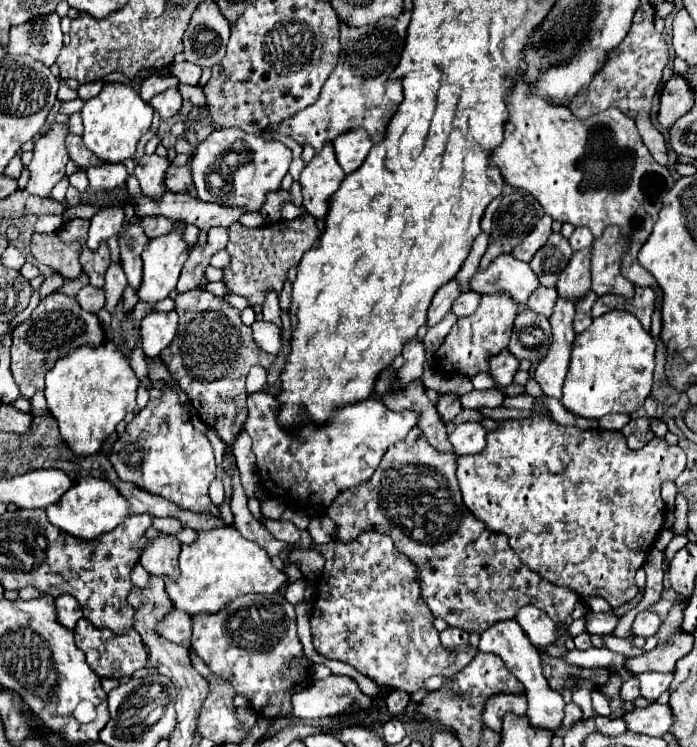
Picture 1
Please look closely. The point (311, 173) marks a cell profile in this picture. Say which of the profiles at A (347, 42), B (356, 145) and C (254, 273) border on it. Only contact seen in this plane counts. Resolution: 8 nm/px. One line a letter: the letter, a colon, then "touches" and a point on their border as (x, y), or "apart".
A: touches (323, 145)
B: touches (336, 159)
C: touches (311, 215)

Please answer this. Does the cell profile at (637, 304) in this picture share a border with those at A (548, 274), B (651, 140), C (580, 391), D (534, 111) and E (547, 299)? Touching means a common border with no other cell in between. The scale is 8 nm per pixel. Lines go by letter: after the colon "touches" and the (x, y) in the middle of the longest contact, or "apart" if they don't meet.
A: apart
B: apart
C: touches (638, 320)
D: touches (648, 287)
E: apart

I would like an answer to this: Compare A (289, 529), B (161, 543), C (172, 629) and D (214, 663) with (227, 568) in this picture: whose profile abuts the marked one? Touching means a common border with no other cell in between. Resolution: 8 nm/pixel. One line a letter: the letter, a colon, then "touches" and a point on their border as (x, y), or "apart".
A: apart
B: touches (177, 564)
C: touches (182, 611)
D: touches (231, 601)

